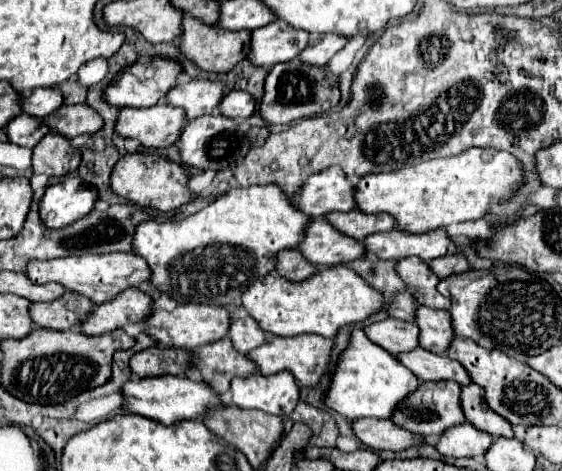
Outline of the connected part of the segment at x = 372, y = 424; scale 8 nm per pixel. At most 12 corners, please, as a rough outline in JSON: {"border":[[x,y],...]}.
{"border":[[361,418],[355,436],[371,450],[409,450],[427,438],[391,420]]}

